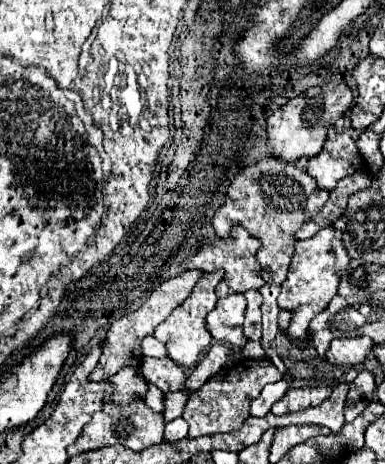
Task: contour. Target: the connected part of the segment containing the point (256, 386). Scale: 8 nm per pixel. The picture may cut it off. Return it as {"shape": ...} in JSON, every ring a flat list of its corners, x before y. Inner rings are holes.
{"shape":[[245,359,227,367,211,377,199,391,191,393,183,419,189,423,189,437,229,433,241,427,243,419,249,417,249,403,261,393,267,383,279,381,279,371,269,359]]}

